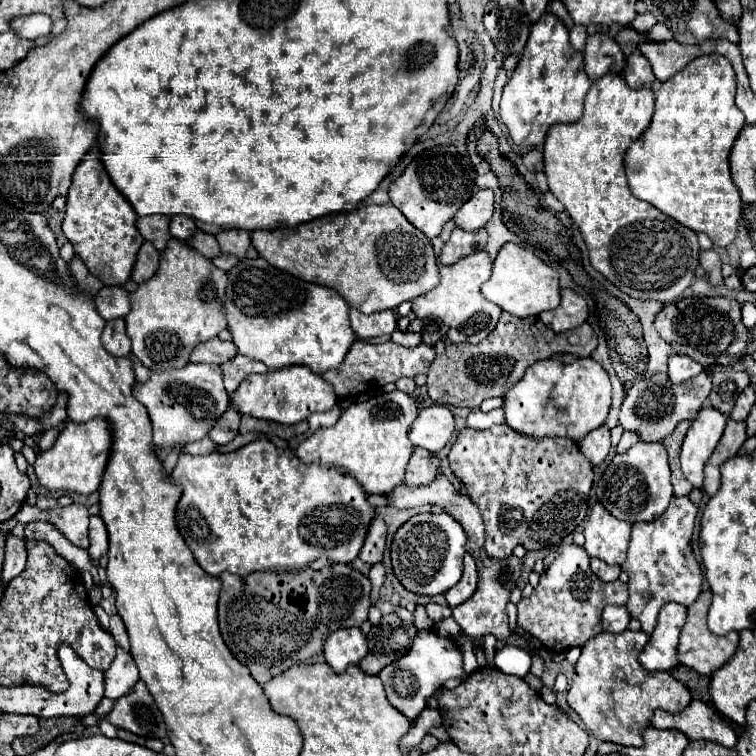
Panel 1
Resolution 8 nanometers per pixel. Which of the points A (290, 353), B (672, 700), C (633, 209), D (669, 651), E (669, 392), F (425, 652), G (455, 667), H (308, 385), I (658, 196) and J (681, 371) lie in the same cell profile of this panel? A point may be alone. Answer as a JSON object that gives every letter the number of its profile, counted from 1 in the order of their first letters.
{"A":1,"B":2,"C":3,"D":4,"E":5,"F":6,"G":6,"H":7,"I":8,"J":9}

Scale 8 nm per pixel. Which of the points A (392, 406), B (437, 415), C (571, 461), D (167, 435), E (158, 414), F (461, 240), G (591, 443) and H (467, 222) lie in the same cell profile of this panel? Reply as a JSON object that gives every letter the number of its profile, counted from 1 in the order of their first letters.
{"A":1,"B":2,"C":3,"D":4,"E":4,"F":5,"G":6,"H":7}

